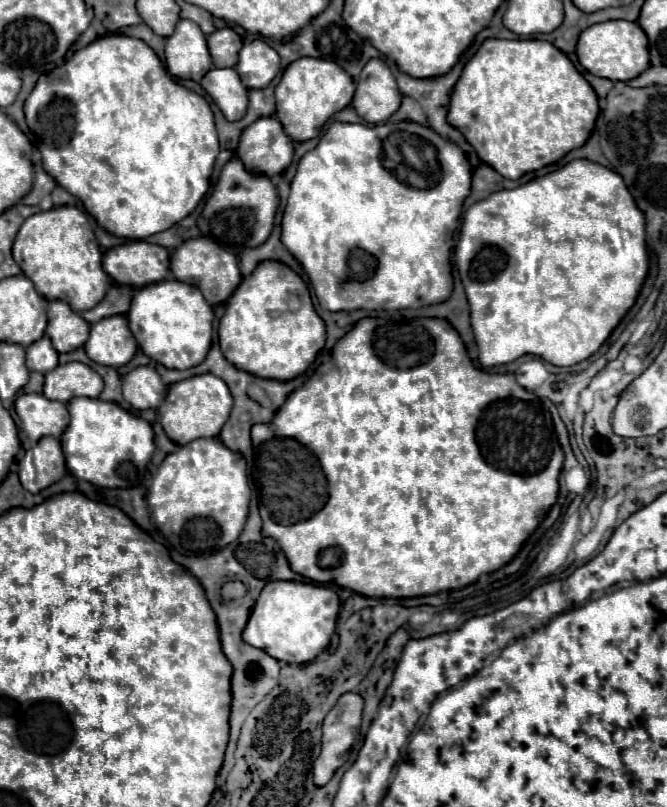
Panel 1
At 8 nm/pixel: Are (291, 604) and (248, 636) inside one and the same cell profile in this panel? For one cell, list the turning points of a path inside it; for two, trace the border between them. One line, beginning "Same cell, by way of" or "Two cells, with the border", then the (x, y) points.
Same cell, by way of (286, 608), (257, 618)

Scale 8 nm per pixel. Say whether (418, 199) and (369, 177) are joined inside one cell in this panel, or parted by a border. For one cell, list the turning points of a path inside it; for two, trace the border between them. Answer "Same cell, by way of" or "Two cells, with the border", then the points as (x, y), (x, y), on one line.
Same cell, by way of (394, 187)

